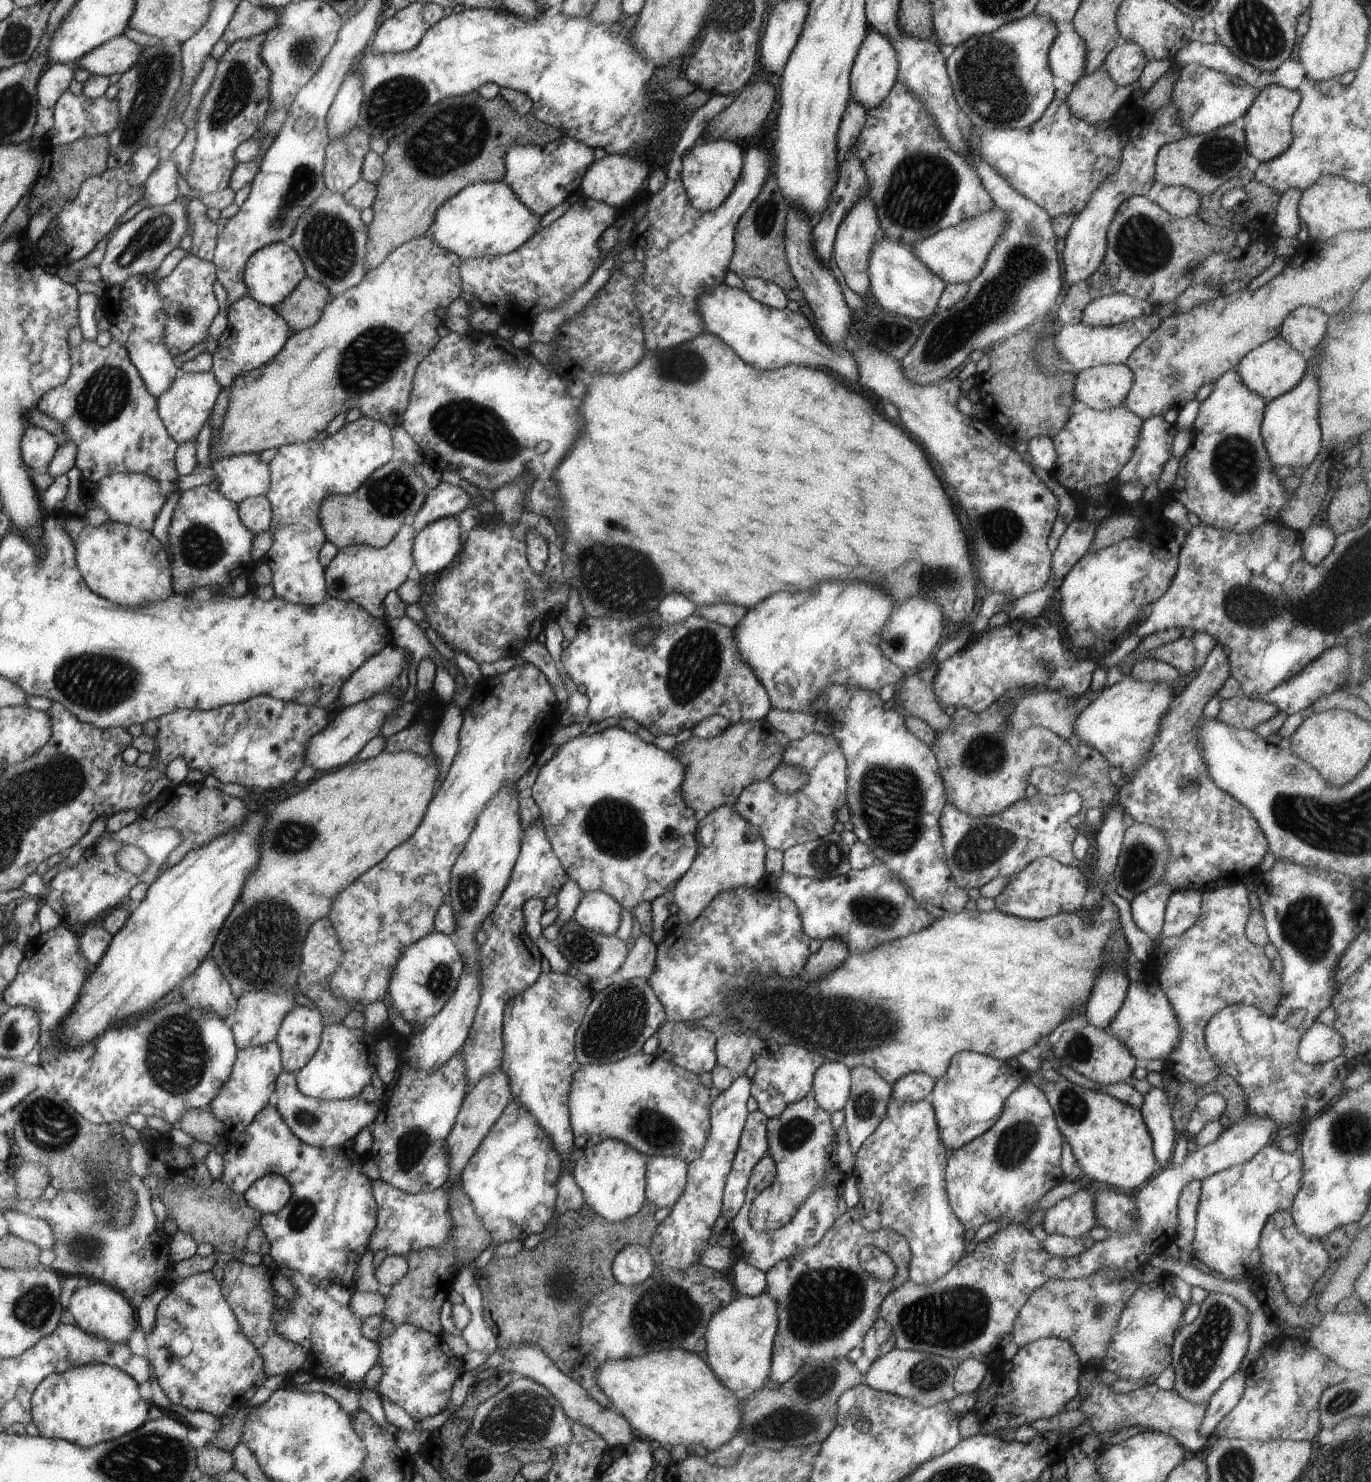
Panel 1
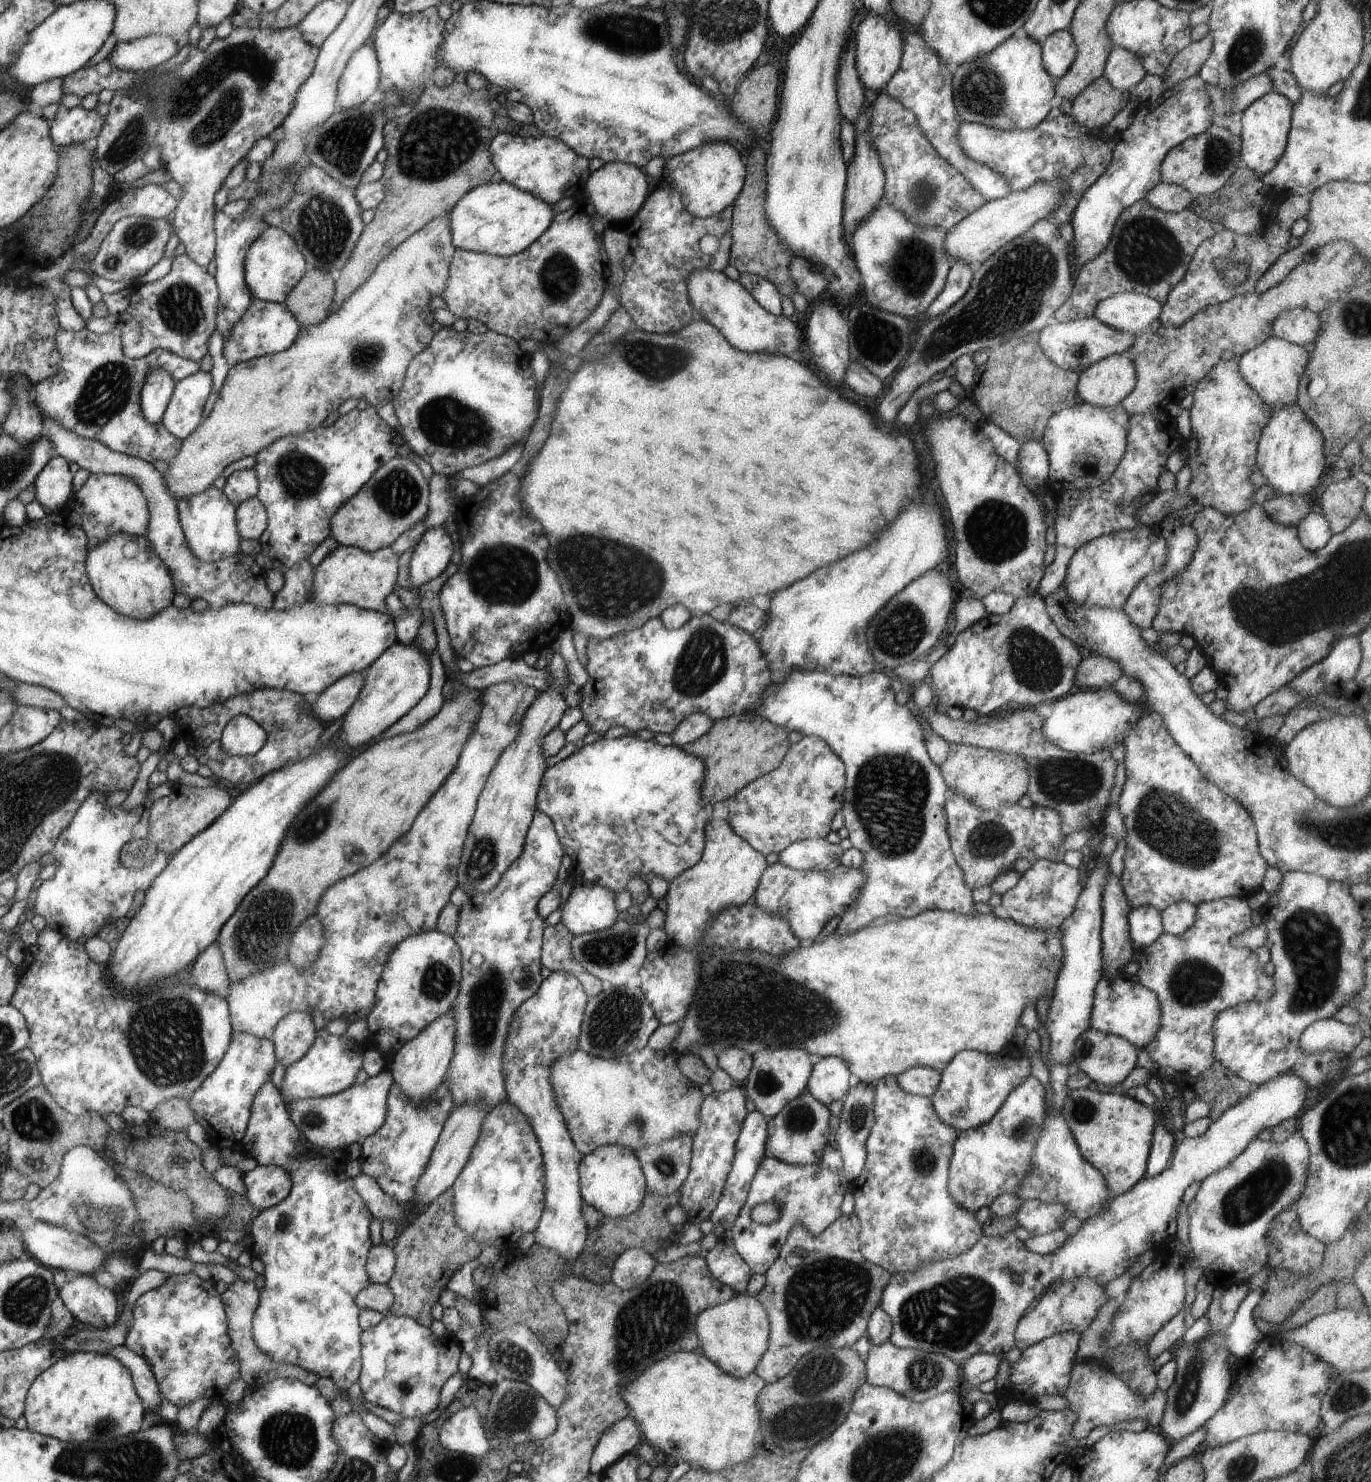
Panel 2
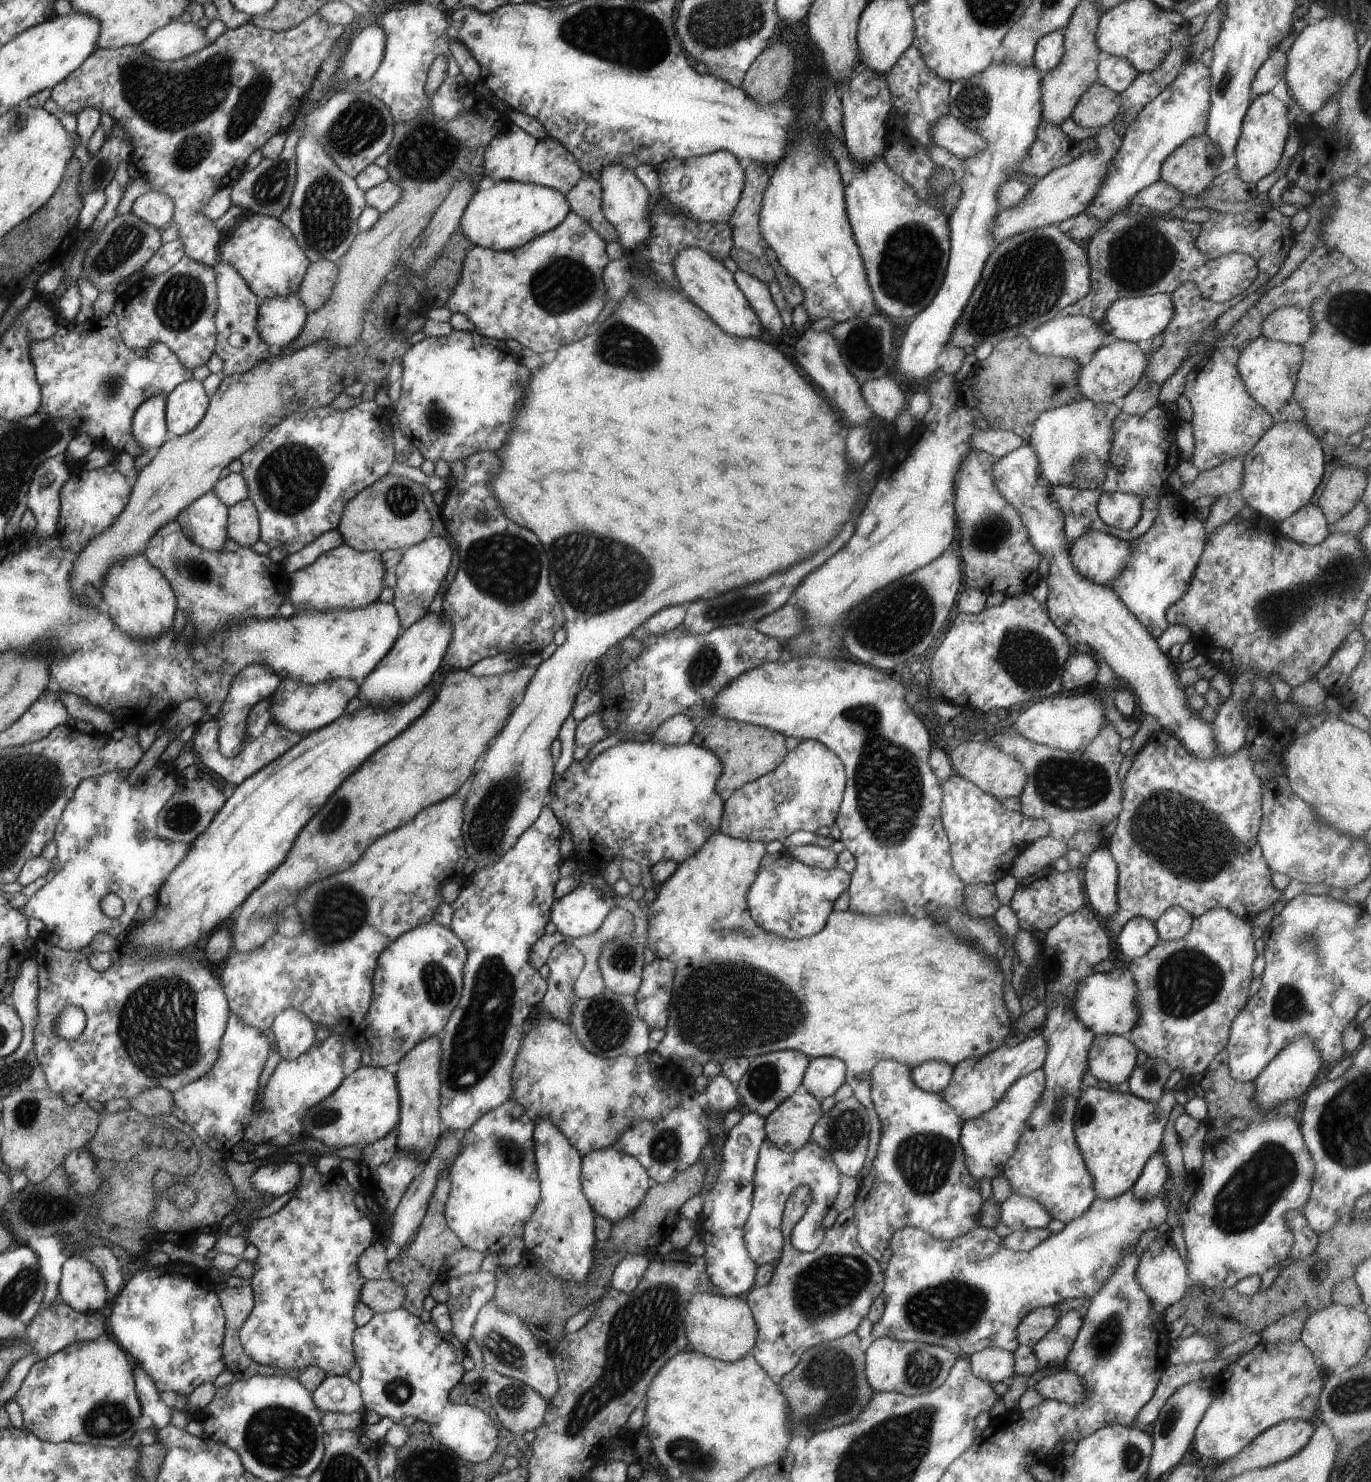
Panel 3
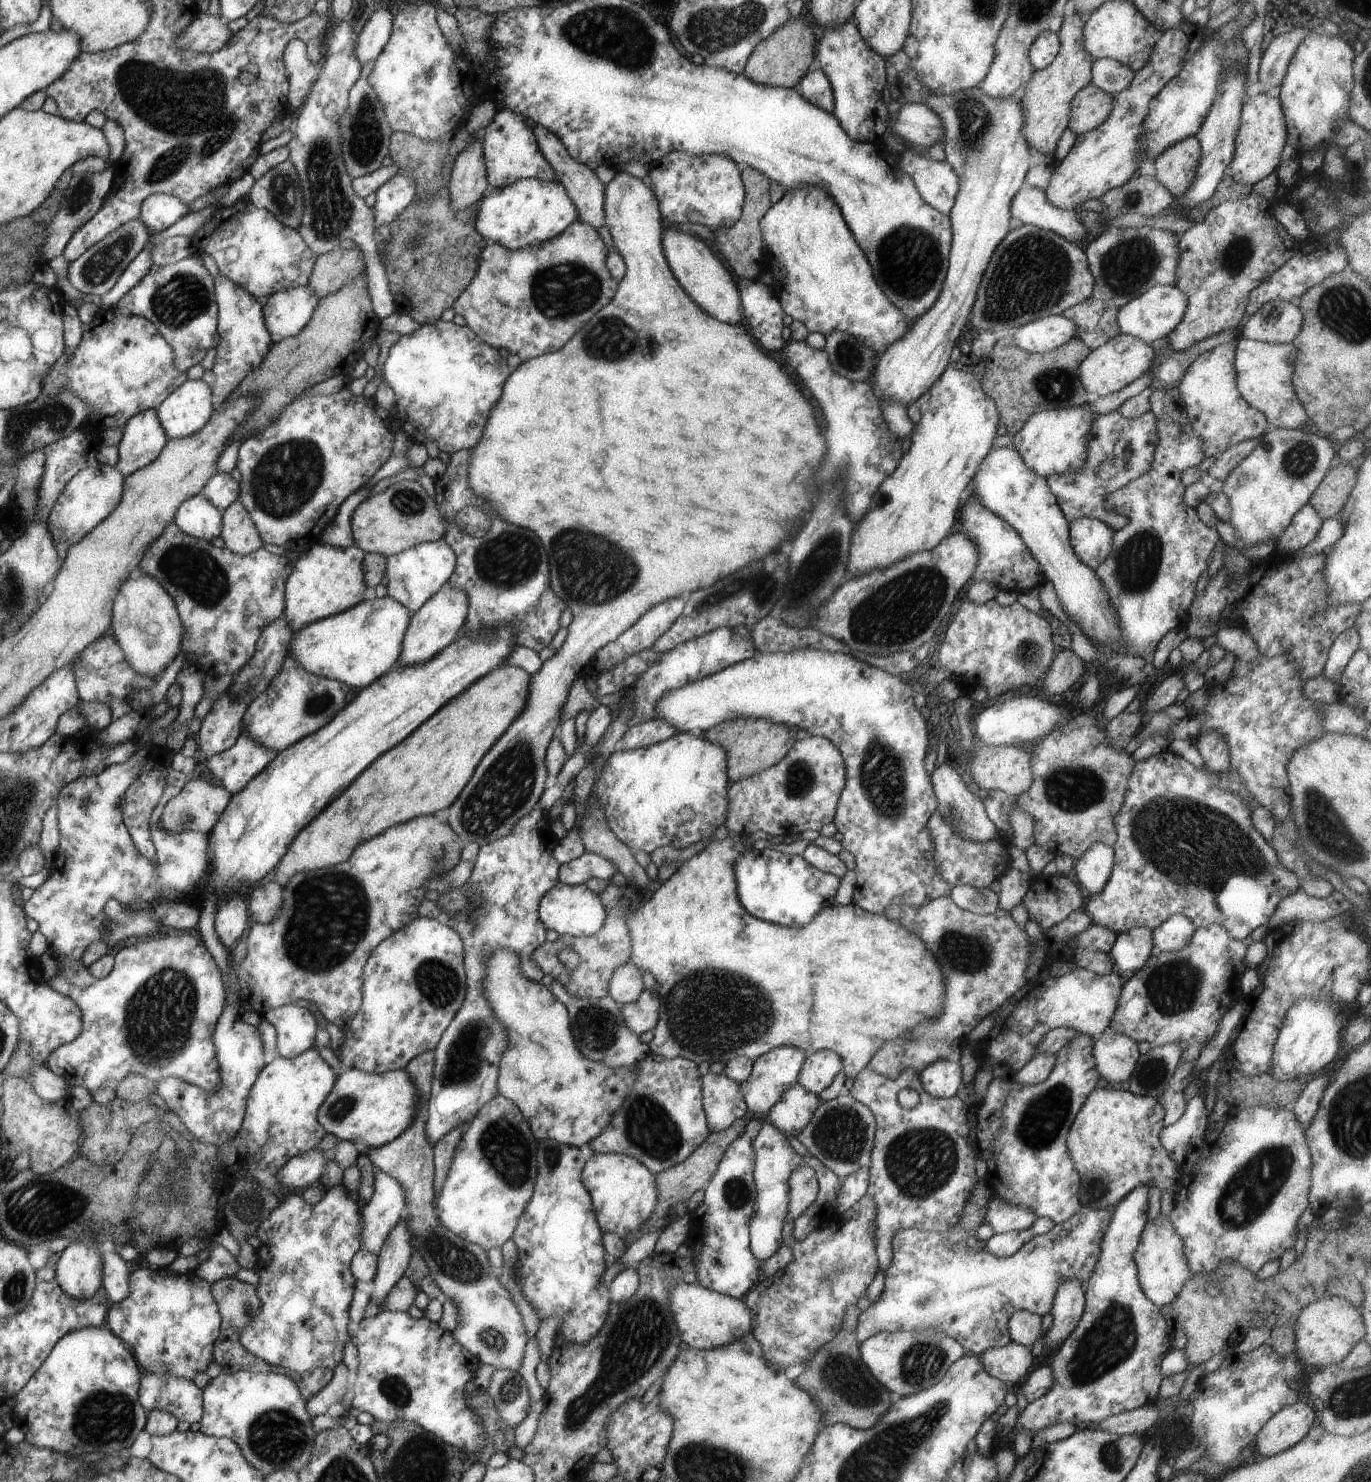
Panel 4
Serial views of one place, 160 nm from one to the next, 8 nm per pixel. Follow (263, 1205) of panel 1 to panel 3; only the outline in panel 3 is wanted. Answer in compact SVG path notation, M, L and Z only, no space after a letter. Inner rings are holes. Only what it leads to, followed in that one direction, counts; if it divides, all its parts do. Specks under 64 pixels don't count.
M295 1162L275 1166L262 1166L250 1176L252 1188L264 1192L268 1200L288 1194L301 1182L301 1168Z

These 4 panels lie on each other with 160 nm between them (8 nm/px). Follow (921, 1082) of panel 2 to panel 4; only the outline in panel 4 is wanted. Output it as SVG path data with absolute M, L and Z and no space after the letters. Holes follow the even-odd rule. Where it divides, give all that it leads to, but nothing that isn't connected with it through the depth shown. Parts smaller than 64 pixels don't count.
M943 1059L926 1066L918 1074L924 1090L934 1098L958 1096L964 1082L961 1066Z

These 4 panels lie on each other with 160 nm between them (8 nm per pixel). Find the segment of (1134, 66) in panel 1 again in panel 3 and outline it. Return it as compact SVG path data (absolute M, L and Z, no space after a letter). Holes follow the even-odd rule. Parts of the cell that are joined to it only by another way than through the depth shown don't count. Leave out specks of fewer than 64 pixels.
M1108 56L1098 64L1097 82L1114 93L1122 93L1139 76L1138 70L1126 58Z

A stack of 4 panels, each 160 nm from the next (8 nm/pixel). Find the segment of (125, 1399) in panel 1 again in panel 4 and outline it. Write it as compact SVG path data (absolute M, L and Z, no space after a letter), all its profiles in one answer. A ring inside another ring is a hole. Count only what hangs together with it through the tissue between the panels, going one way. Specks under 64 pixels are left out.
M89 1327L69 1333L58 1340L36 1374L16 1394L16 1405L12 1409L15 1427L24 1432L27 1443L39 1448L72 1455L100 1453L117 1456L125 1453L134 1438L144 1430L146 1422L146 1412L142 1404L138 1404L138 1388L142 1382L133 1353L111 1331Z

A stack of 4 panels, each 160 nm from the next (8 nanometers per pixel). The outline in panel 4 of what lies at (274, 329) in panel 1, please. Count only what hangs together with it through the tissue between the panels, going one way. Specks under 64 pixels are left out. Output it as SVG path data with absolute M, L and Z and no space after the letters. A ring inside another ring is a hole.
M308 285L280 290L266 298L262 306L270 334L275 339L299 334L314 316L319 300L320 296Z

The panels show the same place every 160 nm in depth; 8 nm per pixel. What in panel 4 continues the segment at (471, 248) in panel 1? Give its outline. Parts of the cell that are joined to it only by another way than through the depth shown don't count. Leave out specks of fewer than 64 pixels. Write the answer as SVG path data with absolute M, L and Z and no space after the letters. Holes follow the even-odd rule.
M521 179L515 184L503 188L491 189L479 202L478 220L475 227L488 243L498 243L502 247L516 251L525 247L543 245L561 233L565 233L578 220L578 212L560 182Z

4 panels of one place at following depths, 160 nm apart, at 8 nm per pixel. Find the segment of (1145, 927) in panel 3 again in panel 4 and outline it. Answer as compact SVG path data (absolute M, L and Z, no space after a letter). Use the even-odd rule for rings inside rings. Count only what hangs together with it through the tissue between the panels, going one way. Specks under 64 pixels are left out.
M1137 927L1118 934L1109 954L1115 969L1123 978L1136 973L1155 953L1153 932L1145 927Z

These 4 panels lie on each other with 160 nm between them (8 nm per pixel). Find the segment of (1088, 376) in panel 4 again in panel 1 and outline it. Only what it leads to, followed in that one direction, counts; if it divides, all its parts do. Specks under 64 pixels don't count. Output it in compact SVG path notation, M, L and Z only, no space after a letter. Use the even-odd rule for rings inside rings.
M1102 364L1076 375L1074 398L1079 407L1112 410L1121 407L1132 389L1134 376L1125 364Z

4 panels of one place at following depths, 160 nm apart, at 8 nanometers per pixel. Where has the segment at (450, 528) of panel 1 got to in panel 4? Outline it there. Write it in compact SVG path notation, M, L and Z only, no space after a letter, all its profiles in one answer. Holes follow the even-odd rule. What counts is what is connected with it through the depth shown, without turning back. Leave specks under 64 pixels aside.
M440 538L432 542L422 542L403 553L386 556L384 564L388 578L388 597L402 603L415 614L443 589L444 582L450 582L455 573L454 566L458 565L458 556L454 556L454 548L448 546L444 538Z

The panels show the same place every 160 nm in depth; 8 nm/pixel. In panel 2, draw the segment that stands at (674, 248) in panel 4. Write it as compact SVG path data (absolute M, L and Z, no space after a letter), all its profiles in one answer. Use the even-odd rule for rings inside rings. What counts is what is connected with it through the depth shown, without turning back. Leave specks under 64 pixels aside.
M698 268L692 270L686 284L697 317L715 326L736 350L798 356L804 333L800 330L796 317L772 316L756 302L746 287L739 281L730 279L724 272Z

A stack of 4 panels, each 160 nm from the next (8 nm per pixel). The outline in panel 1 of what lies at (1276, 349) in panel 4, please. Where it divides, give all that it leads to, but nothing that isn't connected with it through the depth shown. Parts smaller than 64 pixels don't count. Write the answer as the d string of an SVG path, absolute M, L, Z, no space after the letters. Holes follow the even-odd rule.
M1280 336L1272 338L1269 342L1246 354L1236 367L1244 385L1250 391L1262 396L1267 402L1275 400L1295 388L1298 382L1304 379L1306 370L1308 370L1308 358L1296 351Z

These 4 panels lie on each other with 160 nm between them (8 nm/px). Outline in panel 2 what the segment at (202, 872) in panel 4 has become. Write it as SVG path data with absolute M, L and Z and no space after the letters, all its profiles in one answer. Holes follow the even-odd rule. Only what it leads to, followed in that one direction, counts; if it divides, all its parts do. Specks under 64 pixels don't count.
M92 790L80 809L76 810L71 825L63 831L52 850L56 874L38 888L38 896L29 913L29 916L46 918L46 926L50 930L58 930L72 942L91 940L104 926L116 924L116 920L124 918L134 902L132 896L138 890L146 892L151 889L156 878L171 863L171 855L160 851L157 861L142 870L124 866L123 847L136 839L145 839L150 833L149 810L153 801L146 796L144 805L132 811L122 804L107 809L107 798L108 795Z

